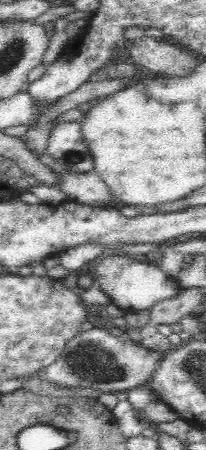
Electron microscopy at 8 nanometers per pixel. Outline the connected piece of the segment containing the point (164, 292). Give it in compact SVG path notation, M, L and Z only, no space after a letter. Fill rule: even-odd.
M112 253L105 254L95 262L95 265L95 279L98 280L102 291L109 297L111 303L126 312L142 311L178 295L177 280L168 278L155 262L141 262L126 254Z

